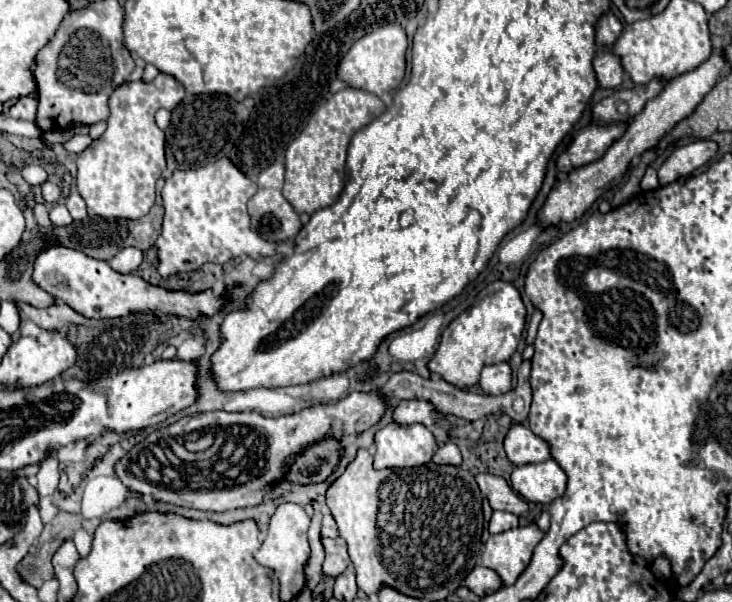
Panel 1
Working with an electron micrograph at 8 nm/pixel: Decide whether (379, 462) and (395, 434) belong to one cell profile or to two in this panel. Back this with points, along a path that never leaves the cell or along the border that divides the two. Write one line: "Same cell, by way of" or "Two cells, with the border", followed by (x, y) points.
Same cell, by way of (399, 458)

